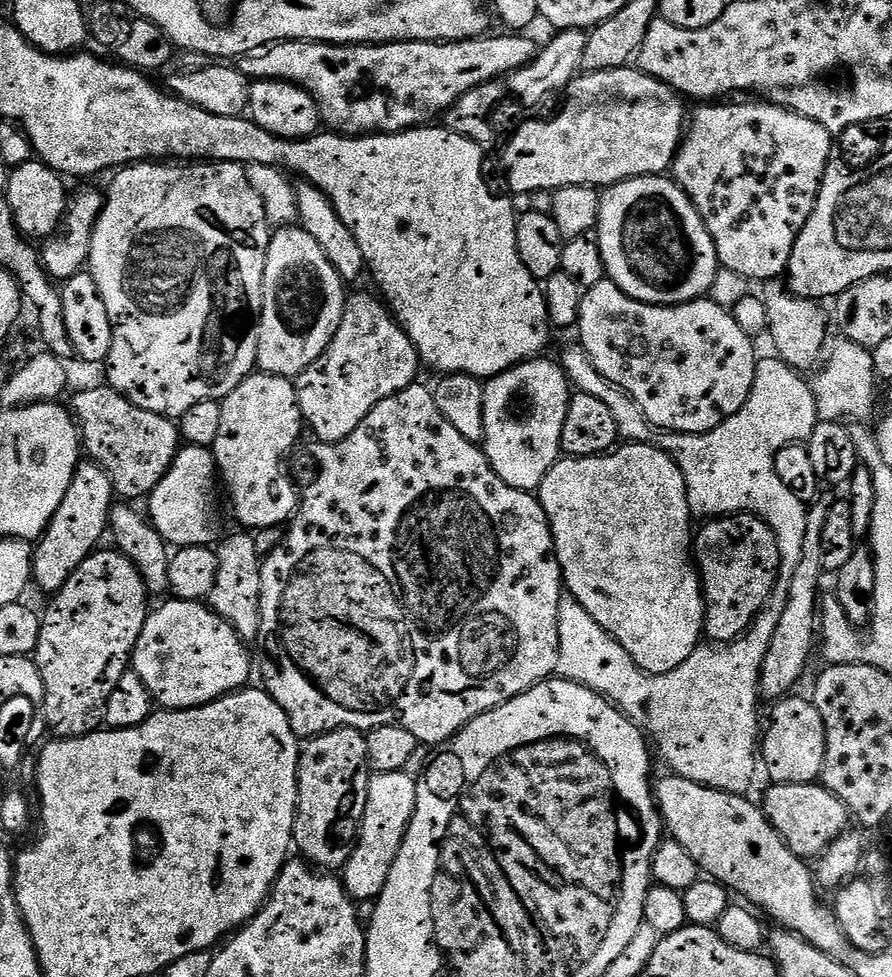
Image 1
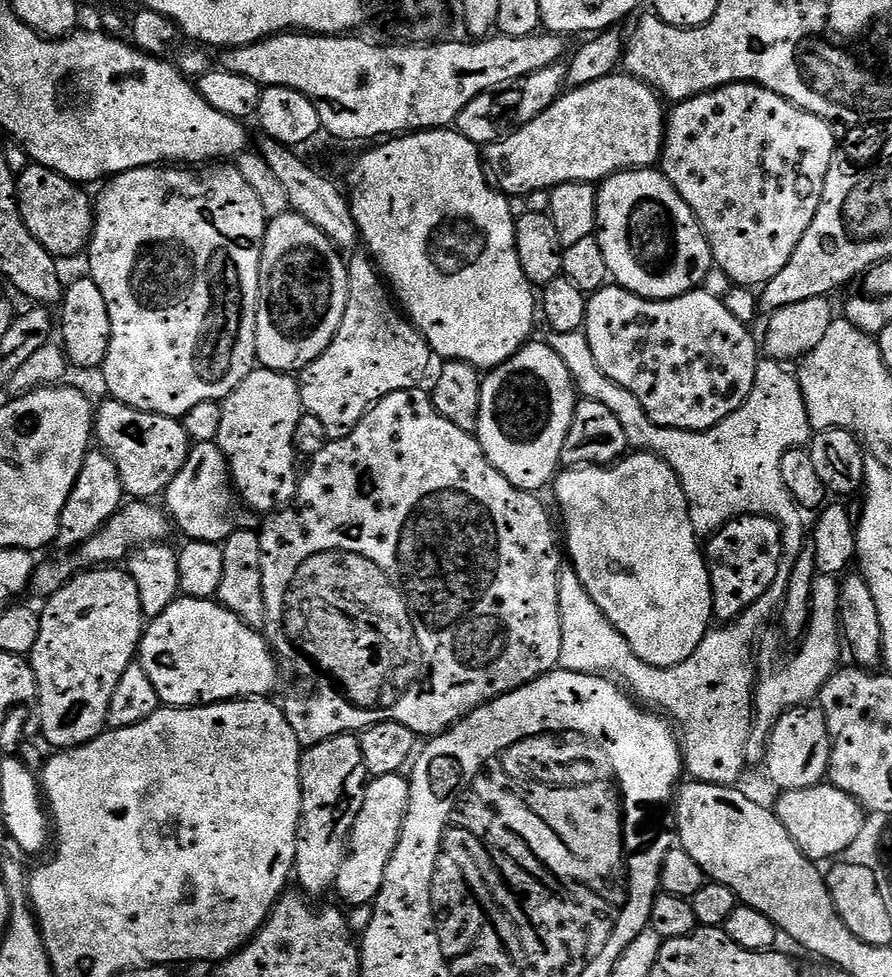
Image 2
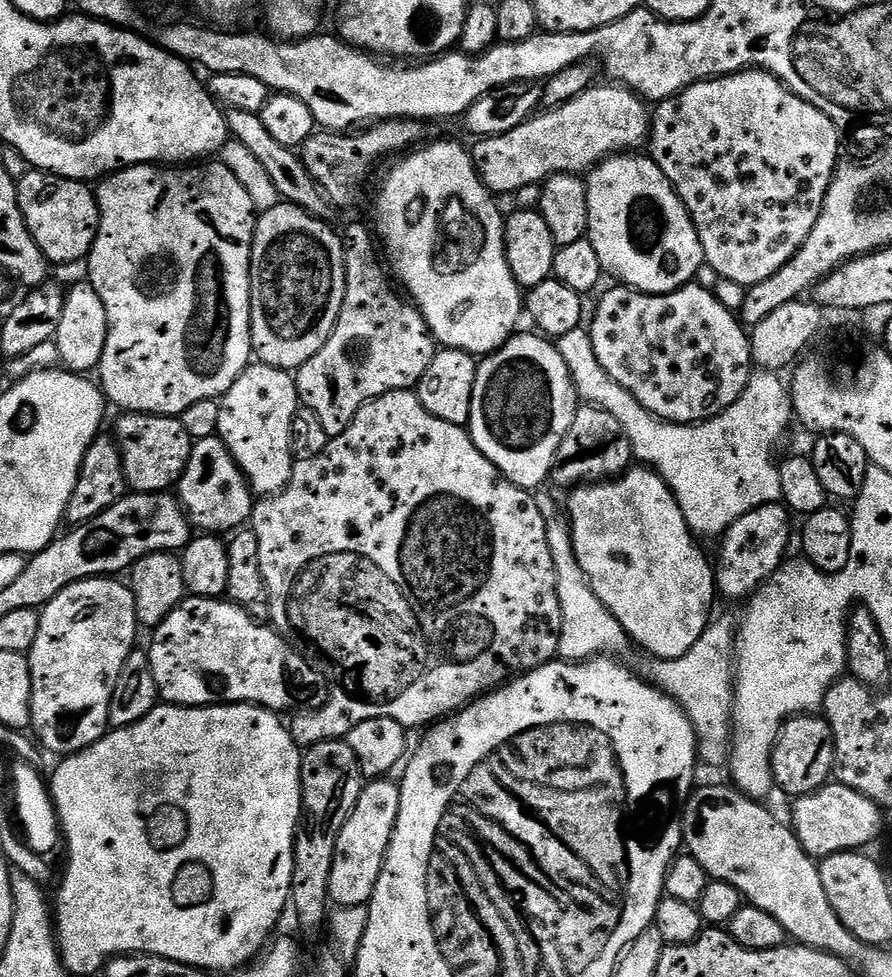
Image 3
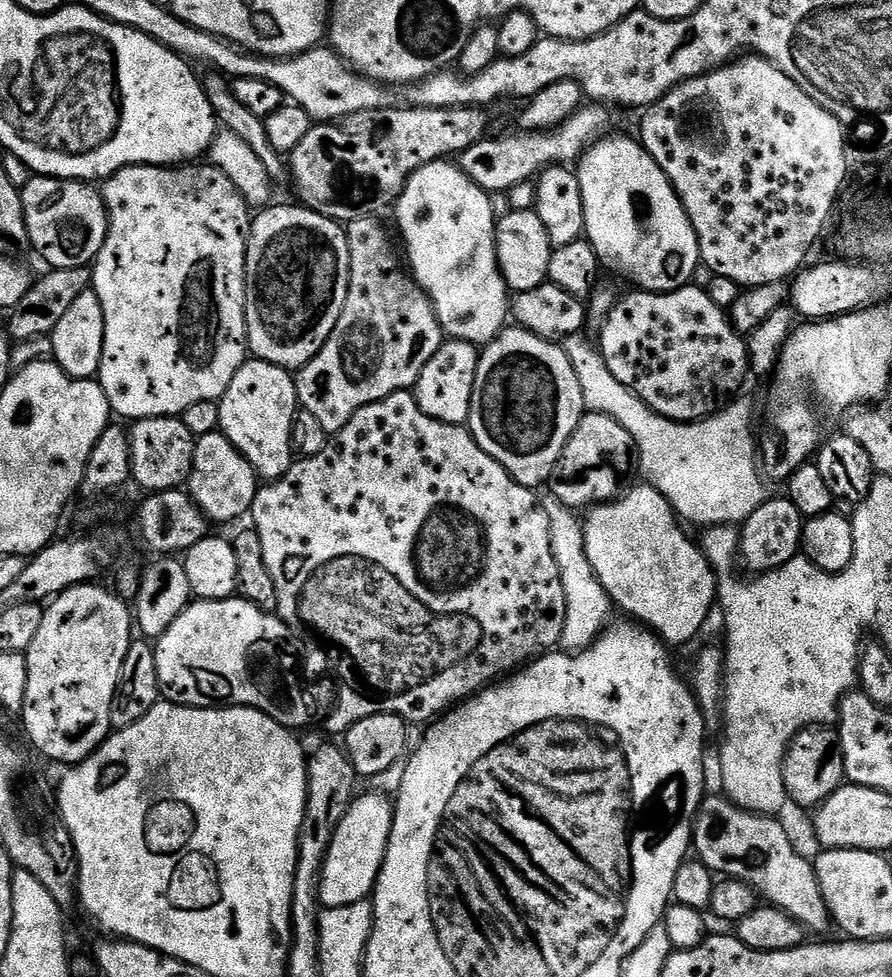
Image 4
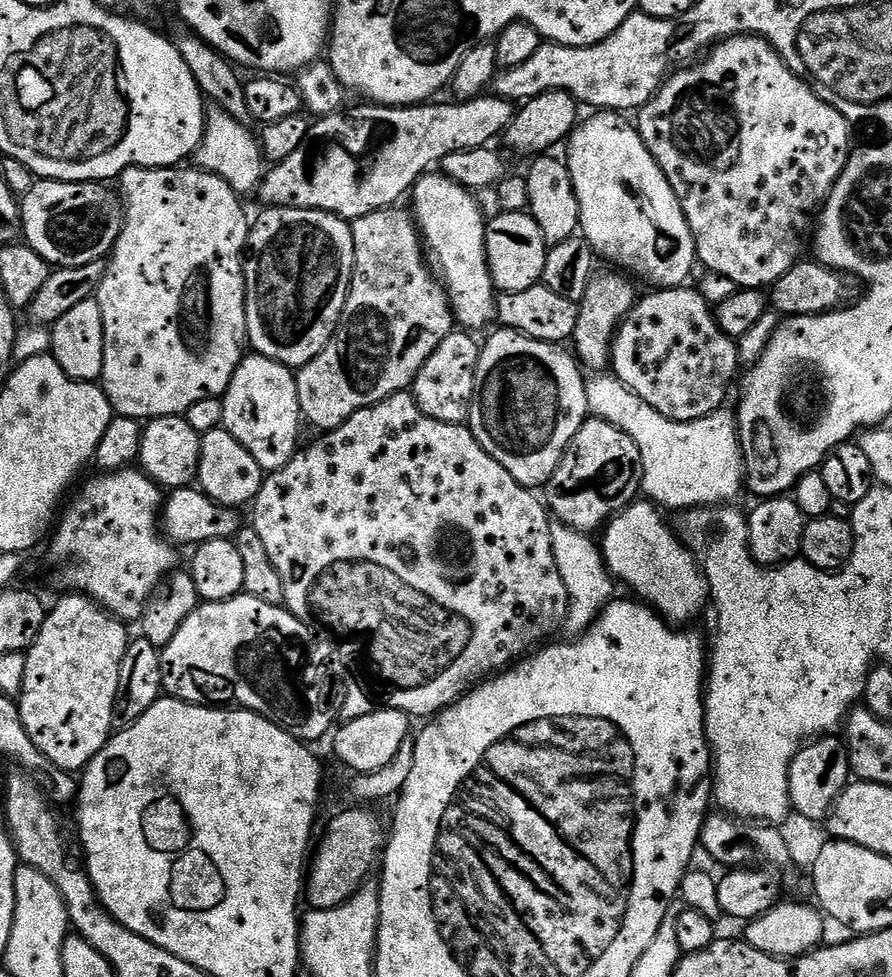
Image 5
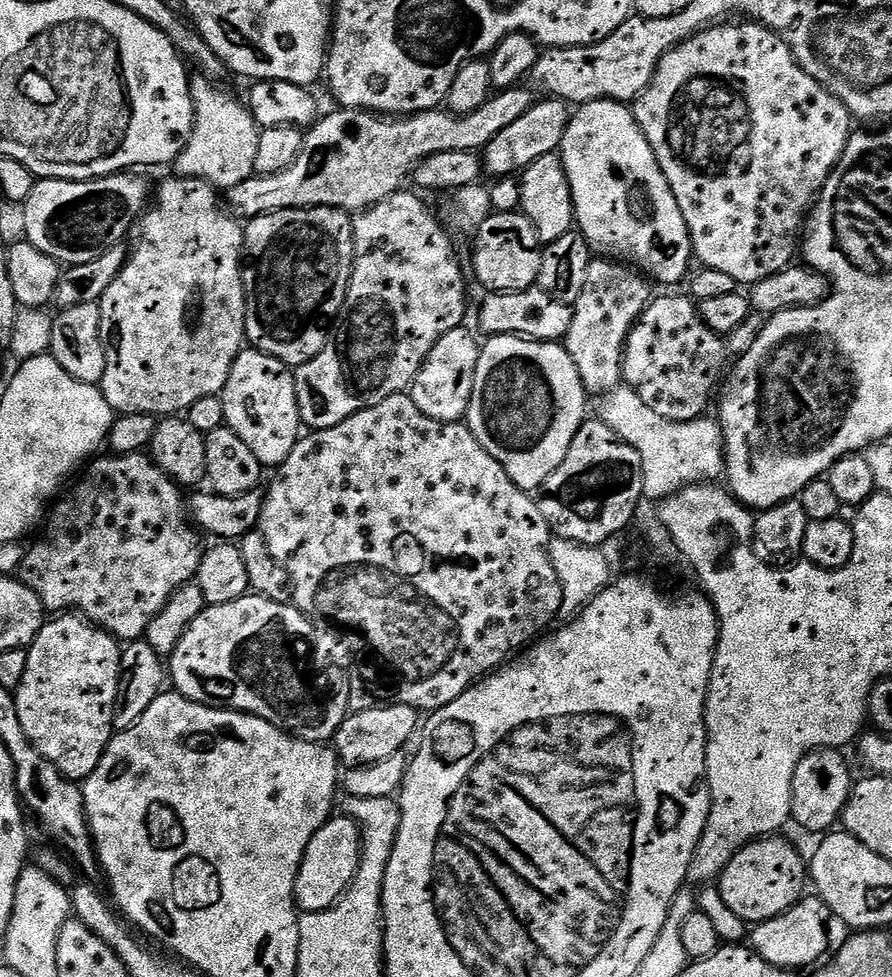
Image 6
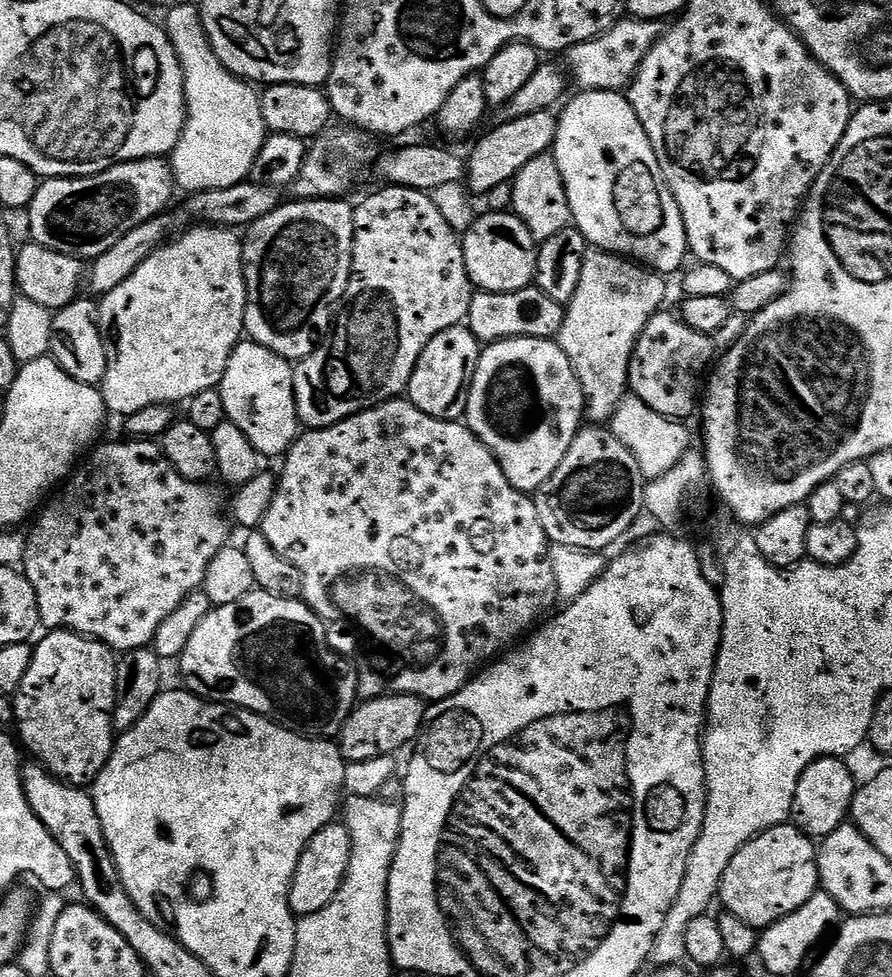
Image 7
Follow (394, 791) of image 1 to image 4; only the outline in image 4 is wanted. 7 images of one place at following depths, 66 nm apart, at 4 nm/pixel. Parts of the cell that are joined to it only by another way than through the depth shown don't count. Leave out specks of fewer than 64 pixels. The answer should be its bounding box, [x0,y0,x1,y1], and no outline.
[320,792,395,908]

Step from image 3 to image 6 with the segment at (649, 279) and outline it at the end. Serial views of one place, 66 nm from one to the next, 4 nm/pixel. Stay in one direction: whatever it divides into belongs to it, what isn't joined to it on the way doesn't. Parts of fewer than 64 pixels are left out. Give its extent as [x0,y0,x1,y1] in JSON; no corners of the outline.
[558,100,694,285]

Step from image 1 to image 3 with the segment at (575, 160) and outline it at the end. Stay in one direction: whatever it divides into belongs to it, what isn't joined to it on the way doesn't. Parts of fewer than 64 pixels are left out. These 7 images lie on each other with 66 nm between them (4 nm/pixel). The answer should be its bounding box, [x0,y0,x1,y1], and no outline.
[470,82,650,192]

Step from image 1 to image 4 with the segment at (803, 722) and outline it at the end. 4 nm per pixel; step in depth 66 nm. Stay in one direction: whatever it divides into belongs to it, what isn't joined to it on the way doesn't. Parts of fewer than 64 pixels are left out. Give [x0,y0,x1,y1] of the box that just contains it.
[782,726,845,810]

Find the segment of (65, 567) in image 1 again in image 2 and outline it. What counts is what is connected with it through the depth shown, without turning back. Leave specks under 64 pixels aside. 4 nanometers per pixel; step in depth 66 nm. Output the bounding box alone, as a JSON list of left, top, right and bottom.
[54,450,126,550]

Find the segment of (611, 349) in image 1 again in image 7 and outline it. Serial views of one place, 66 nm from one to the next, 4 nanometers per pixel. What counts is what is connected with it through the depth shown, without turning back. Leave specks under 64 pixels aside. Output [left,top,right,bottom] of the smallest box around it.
[628,310,714,422]

